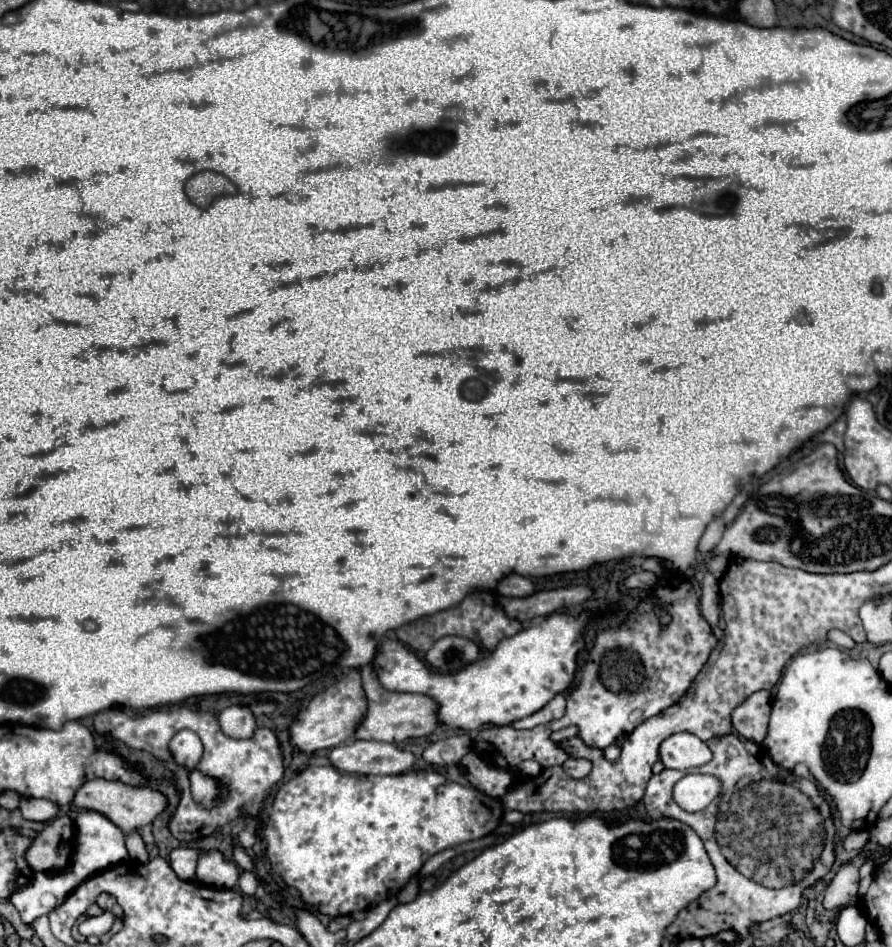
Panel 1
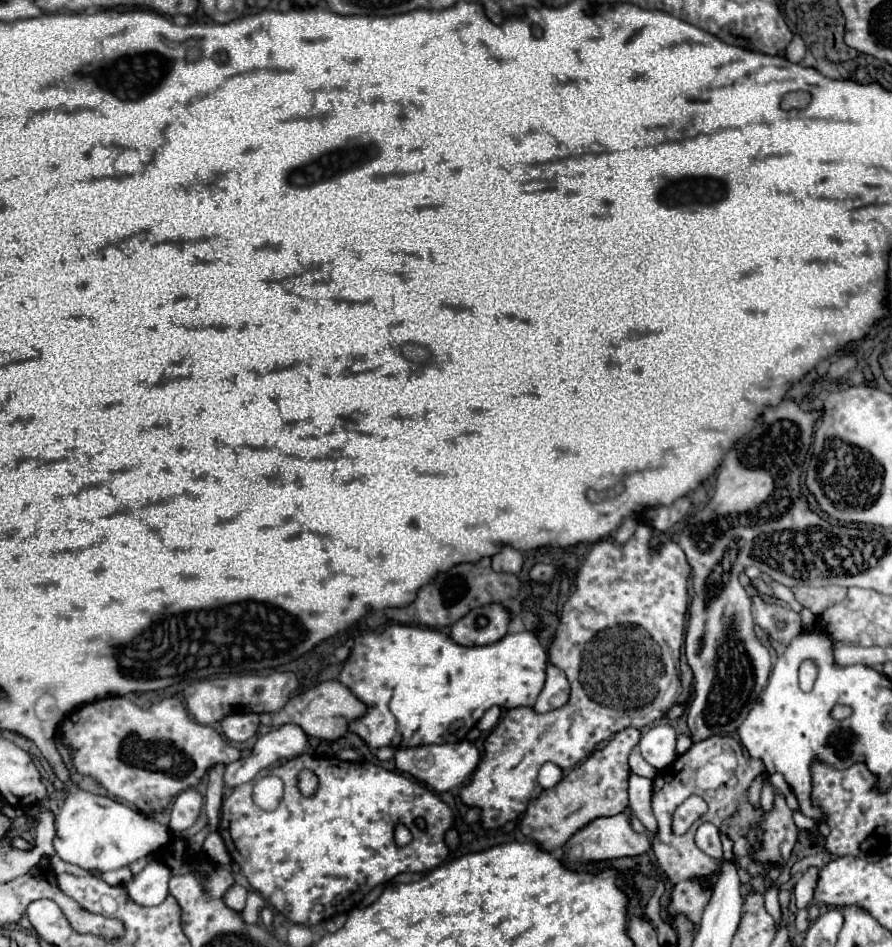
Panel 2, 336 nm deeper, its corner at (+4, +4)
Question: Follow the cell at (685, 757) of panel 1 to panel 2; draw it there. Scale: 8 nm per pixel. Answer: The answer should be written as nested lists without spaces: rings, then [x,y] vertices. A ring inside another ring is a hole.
[[[670,724],[646,728],[640,738],[640,752],[656,770],[670,766],[670,762],[676,760],[676,730]]]

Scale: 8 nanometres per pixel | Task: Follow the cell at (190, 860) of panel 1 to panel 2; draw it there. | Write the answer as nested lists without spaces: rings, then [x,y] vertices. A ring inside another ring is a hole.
[[[150,860],[146,868],[136,874],[128,884],[126,890],[134,902],[140,906],[158,906],[168,896],[168,880],[172,872],[160,860]]]

